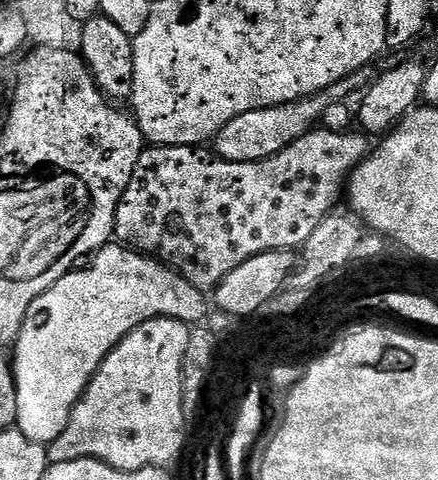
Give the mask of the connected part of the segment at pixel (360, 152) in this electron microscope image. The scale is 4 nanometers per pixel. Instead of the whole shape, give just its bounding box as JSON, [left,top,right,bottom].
[115,128,368,292]

